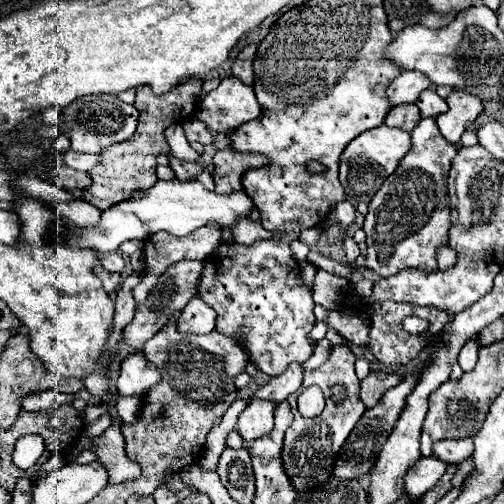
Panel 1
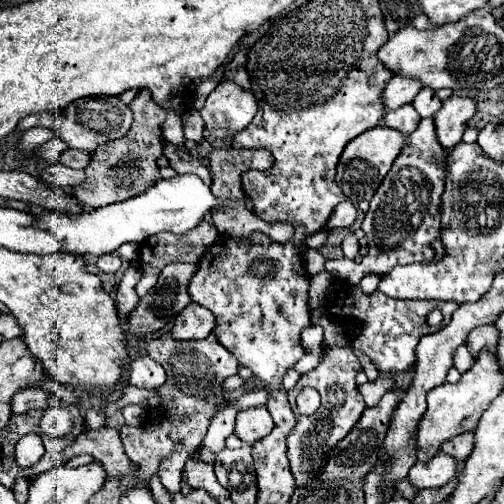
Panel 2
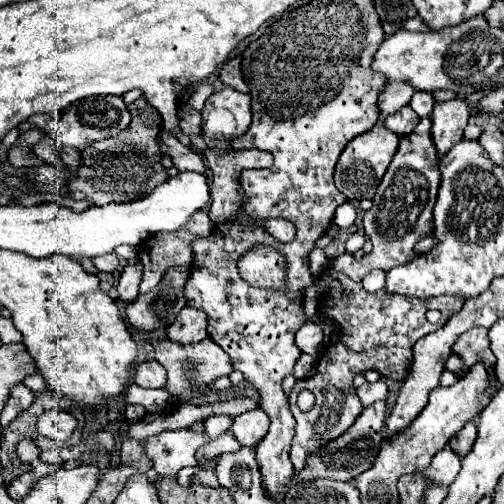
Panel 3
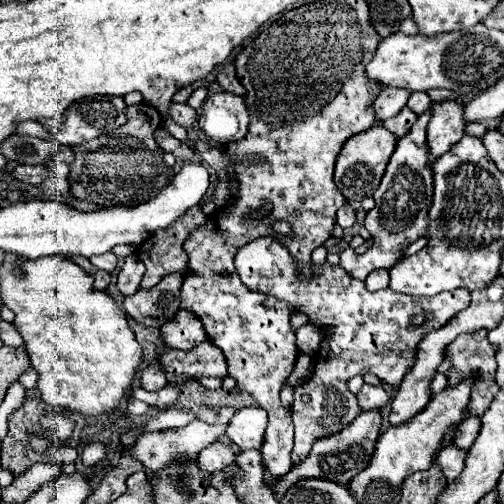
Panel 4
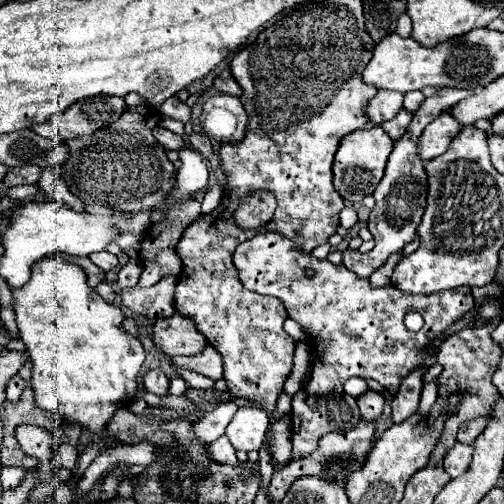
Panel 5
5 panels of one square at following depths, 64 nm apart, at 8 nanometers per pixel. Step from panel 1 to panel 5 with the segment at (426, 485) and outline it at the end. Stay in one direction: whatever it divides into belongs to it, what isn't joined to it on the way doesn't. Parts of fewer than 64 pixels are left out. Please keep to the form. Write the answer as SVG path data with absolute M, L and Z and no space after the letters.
M456 442L454 448L450 448L448 454L444 456L444 470L452 478L458 478L470 466L470 460L472 460L472 446Z

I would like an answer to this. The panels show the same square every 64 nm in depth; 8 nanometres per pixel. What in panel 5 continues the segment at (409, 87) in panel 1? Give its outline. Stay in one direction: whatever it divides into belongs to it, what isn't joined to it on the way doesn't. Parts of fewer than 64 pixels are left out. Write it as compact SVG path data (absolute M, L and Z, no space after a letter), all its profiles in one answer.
M380 90L368 104L366 114L370 118L370 124L382 124L386 120L392 120L396 112L402 108L404 94L392 92L392 90Z

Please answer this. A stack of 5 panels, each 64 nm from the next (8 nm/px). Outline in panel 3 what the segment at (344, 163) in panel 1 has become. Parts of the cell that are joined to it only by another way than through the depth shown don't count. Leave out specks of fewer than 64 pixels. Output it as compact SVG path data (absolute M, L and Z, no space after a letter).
M376 124L372 130L356 136L354 140L348 142L344 152L340 154L340 160L338 160L336 172L334 172L336 188L348 198L348 202L356 204L364 198L370 198L370 200L374 198L374 192L376 192L382 176L386 174L386 168L392 162L392 156L398 152L398 144L400 144L400 136L396 136L392 130L384 128L382 124Z

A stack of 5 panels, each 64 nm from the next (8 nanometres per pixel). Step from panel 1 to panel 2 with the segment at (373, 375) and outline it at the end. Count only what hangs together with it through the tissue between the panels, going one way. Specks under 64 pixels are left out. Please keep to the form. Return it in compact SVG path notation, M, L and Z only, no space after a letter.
M380 376L380 378L376 378L374 382L366 382L366 384L362 384L358 390L360 390L362 400L366 402L366 406L376 406L378 400L380 400L390 388L394 388L394 386L396 386L396 382L394 382L392 378L384 378L384 376Z

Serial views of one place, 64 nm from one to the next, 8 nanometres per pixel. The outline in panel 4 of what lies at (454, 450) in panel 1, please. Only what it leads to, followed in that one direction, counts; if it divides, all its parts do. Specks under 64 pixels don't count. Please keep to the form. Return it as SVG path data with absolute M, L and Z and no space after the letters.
M470 416L468 420L464 420L464 422L460 424L460 428L456 428L456 434L454 434L454 438L452 438L452 444L458 446L458 448L468 450L468 448L474 444L478 432L480 432L480 418Z

